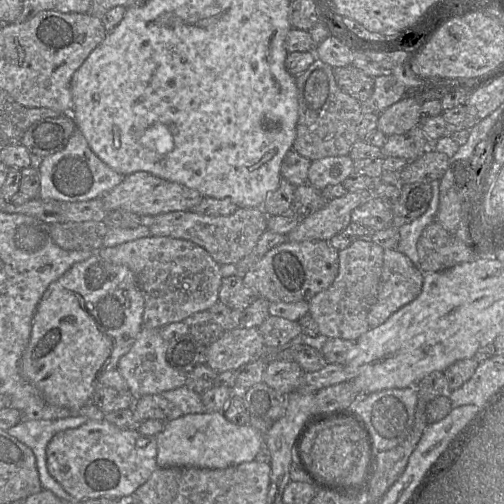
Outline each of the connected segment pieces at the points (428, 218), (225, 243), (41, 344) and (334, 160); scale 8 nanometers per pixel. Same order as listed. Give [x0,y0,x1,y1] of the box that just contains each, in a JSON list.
[[396,180,440,266],[149,208,267,265],[21,253,144,410],[308,155,354,190]]

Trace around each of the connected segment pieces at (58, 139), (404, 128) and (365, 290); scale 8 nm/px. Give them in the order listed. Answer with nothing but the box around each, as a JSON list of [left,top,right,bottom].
[[19,114,76,158],[377,95,421,136],[309,240,384,341]]

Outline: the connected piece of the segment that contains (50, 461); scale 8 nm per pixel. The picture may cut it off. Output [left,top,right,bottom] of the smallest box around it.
[47,419,157,501]

